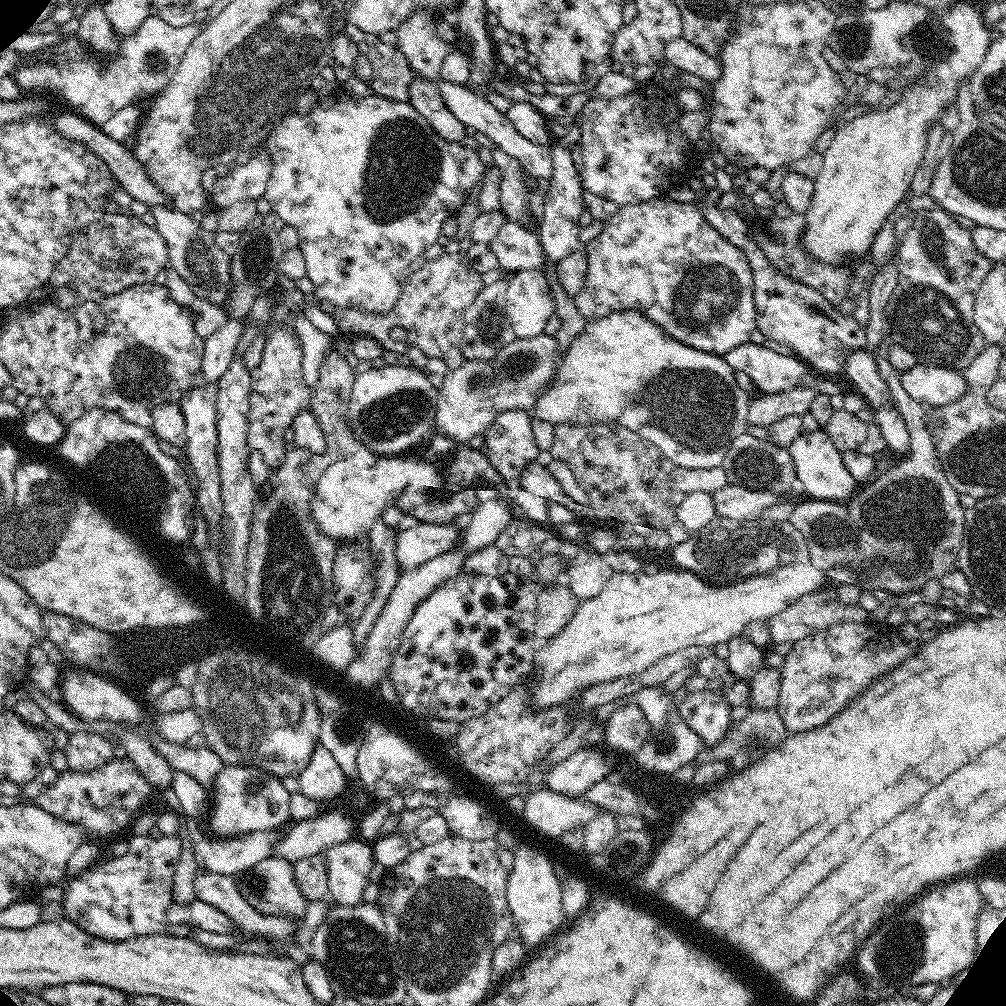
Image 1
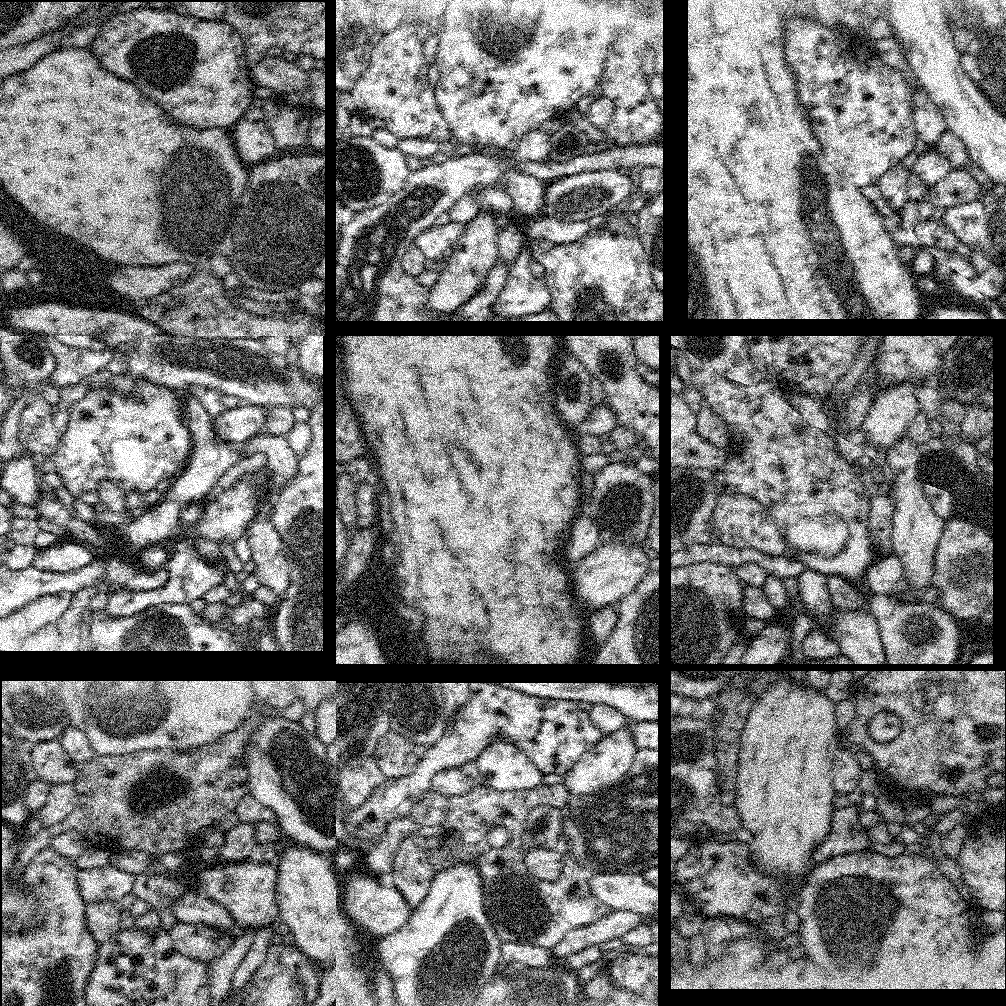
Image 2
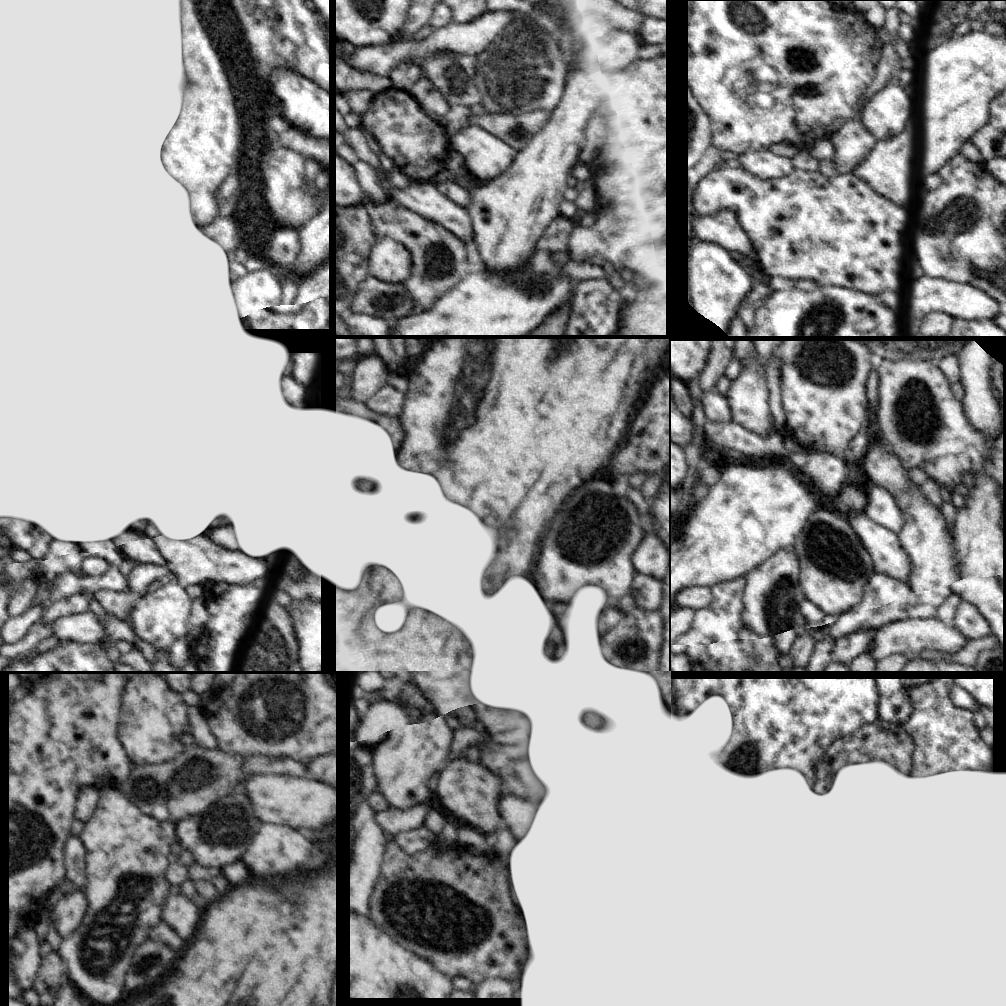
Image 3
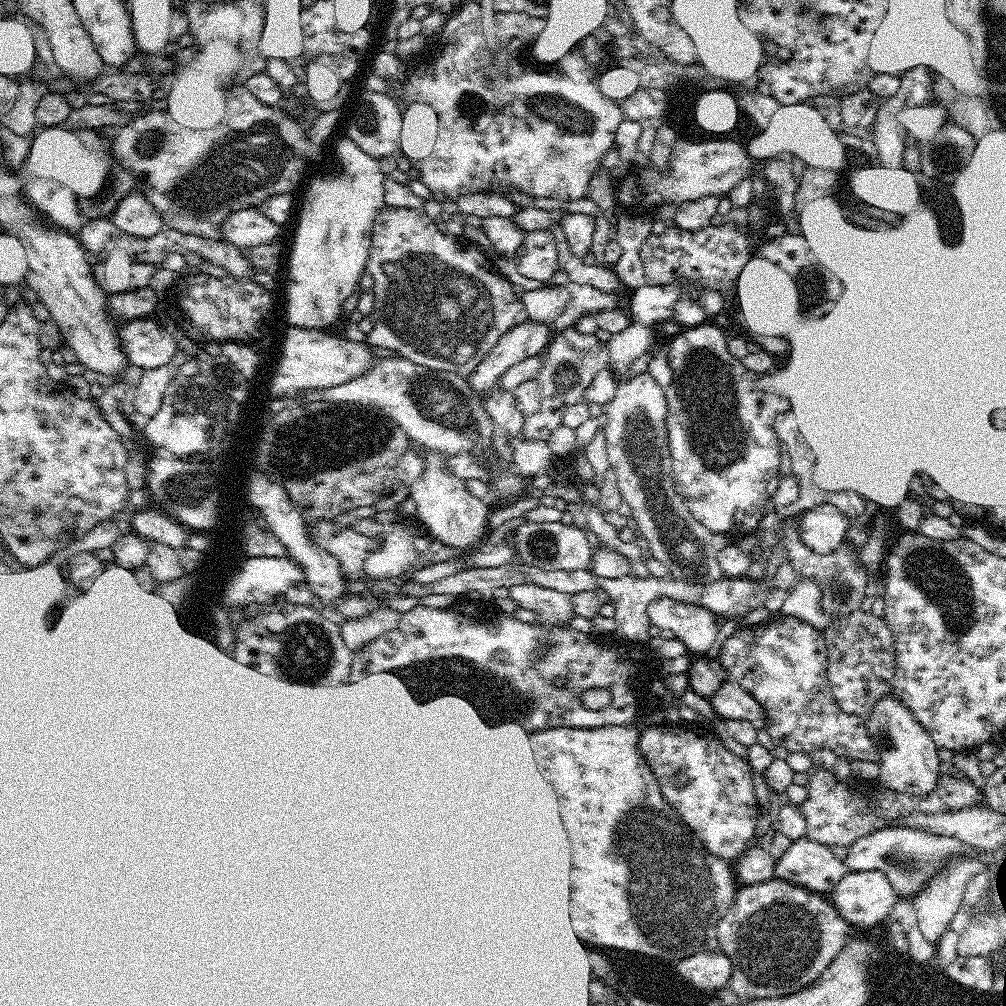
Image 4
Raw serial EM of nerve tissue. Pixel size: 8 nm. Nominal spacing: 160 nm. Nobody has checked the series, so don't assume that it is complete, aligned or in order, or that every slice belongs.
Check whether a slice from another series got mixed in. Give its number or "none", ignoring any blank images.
none

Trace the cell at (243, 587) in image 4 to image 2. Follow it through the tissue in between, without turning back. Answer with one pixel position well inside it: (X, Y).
(189, 909)

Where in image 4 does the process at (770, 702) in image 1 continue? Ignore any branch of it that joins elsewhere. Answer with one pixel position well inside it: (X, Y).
(86, 572)

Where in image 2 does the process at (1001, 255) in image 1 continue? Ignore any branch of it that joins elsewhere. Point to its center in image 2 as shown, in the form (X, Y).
(646, 734)

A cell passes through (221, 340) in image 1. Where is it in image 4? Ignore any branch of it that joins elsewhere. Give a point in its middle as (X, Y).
(637, 441)

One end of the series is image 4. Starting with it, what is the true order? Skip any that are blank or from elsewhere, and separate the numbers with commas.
4, 3, 2, 1

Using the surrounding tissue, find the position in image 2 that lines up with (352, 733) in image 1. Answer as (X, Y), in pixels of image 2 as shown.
(869, 533)

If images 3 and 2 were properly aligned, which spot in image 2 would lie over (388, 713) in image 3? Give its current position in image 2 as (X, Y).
(333, 918)

